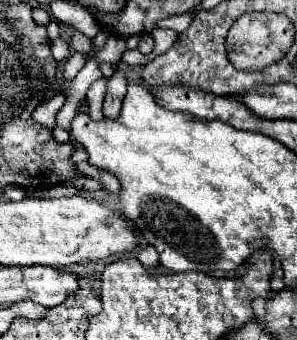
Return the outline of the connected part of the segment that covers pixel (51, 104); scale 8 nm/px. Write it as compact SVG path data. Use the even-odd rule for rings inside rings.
M58 91L50 101L38 105L32 113L32 119L38 121L42 127L46 129L54 129L56 127L56 113L60 111L60 107L64 105L64 93Z

